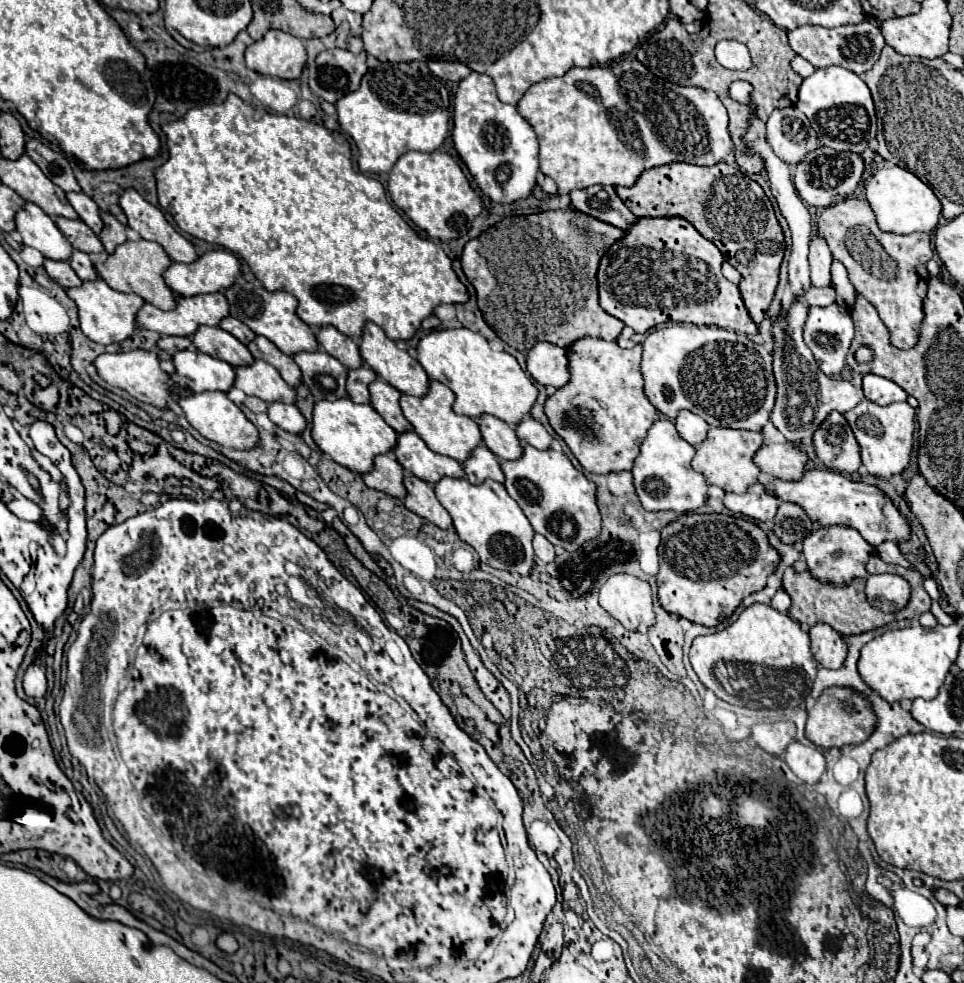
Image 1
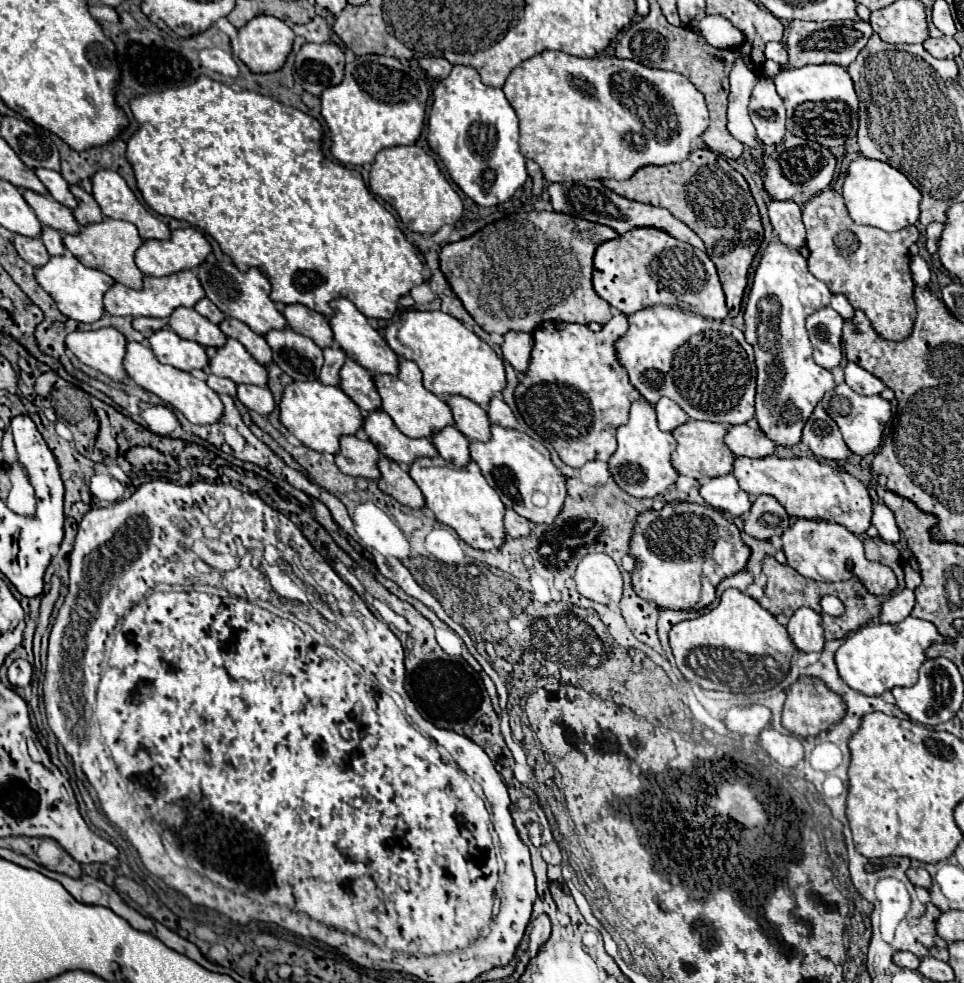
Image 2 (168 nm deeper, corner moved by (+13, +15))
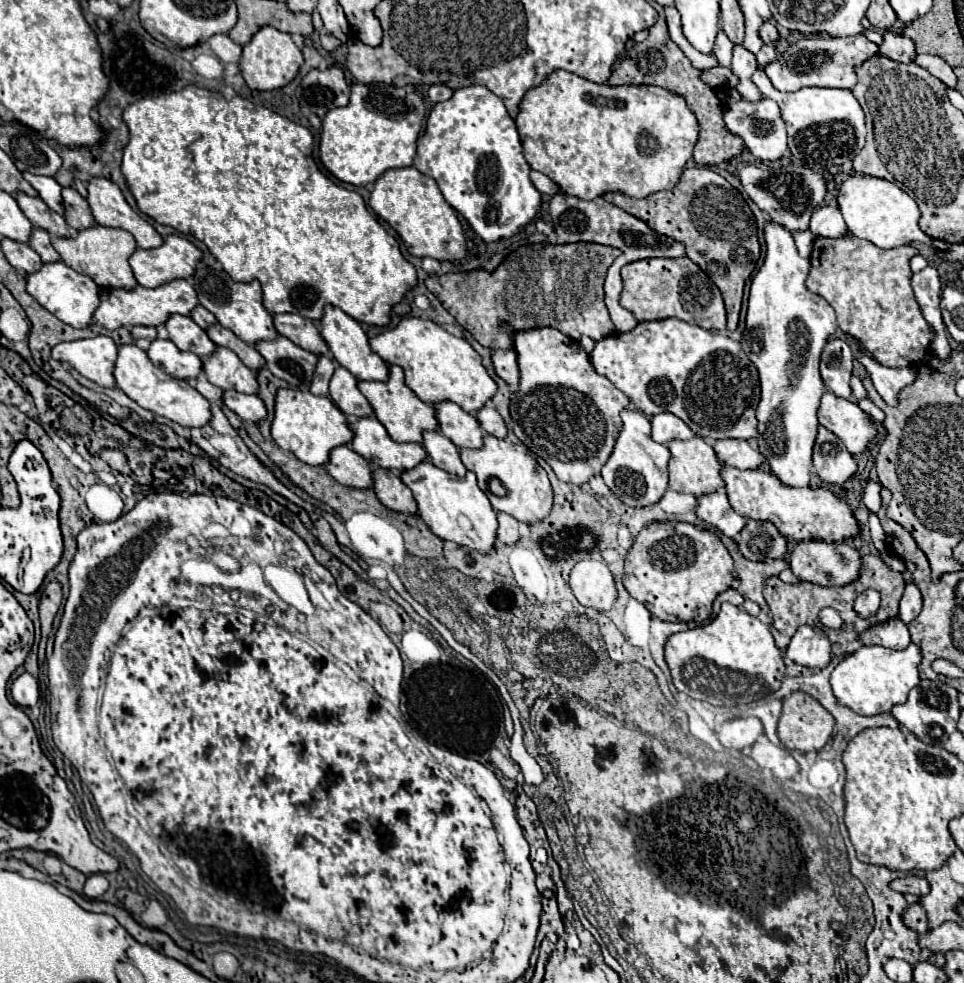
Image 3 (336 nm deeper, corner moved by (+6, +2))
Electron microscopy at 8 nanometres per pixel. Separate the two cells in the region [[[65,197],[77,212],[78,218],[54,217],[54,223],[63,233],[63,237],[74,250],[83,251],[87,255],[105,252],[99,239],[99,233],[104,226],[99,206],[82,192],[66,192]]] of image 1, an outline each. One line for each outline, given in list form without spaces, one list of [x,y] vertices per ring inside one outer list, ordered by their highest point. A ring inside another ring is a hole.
[[[66,192],[65,197],[77,212],[78,219],[87,224],[99,236],[104,223],[100,217],[99,206],[96,205],[95,201],[82,192]]]
[[[60,216],[54,217],[54,223],[74,250],[83,251],[87,255],[105,252],[99,236],[80,219],[66,219]]]

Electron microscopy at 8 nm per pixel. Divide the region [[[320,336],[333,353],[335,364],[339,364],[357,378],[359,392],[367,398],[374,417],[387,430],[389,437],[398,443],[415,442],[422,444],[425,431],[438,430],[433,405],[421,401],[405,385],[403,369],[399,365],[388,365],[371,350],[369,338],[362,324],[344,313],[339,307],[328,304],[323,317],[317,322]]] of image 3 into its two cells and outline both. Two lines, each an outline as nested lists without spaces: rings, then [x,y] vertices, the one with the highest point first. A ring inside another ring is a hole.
[[[328,304],[323,309],[323,317],[317,322],[320,336],[333,353],[335,364],[339,364],[360,381],[387,381],[388,364],[371,350],[369,338],[362,324],[344,313],[339,307]]]
[[[388,365],[387,381],[360,381],[359,392],[367,398],[374,412],[374,417],[387,430],[389,437],[398,443],[415,442],[422,444],[425,431],[438,430],[433,405],[421,401],[405,385],[403,369],[399,365]]]

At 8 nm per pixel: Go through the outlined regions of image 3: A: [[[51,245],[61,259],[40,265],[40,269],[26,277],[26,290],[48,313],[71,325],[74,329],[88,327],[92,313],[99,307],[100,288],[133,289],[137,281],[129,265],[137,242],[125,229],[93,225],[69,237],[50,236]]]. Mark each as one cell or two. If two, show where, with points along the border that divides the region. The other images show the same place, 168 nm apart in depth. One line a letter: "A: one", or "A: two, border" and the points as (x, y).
A: two, border (60, 259), (74, 270), (89, 276), (100, 287)

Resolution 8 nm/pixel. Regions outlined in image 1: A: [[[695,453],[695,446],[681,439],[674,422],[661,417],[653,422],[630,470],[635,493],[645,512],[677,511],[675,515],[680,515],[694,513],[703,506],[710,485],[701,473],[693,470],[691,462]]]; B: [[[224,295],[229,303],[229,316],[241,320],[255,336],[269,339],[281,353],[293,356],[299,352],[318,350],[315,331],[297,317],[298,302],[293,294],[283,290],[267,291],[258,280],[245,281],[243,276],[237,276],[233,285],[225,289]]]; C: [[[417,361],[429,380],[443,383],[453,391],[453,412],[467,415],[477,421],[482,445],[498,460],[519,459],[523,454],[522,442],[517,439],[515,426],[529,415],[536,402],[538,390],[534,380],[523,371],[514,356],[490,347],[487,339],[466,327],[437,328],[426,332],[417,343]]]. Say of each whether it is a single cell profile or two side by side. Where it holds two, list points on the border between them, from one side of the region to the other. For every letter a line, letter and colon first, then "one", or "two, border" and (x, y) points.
A: one
B: one
C: two, border (477, 420), (484, 413), (493, 414), (513, 428)

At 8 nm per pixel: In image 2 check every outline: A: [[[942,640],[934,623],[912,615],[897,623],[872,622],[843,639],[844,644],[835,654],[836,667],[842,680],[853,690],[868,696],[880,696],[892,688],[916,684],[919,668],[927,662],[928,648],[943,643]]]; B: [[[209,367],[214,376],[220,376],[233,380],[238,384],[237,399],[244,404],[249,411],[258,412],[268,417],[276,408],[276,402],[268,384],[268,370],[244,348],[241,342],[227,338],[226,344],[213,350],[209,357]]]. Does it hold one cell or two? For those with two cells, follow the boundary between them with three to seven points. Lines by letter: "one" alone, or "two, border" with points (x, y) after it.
A: one
B: two, border (238, 384), (252, 383), (254, 385), (266, 386)

